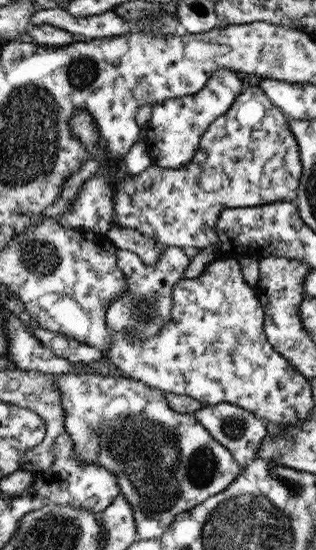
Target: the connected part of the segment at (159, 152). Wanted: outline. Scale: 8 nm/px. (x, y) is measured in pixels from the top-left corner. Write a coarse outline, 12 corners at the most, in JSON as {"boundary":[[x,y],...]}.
{"boundary":[[214,70],[197,96],[154,104],[142,142],[153,164],[188,164],[244,83]]}

